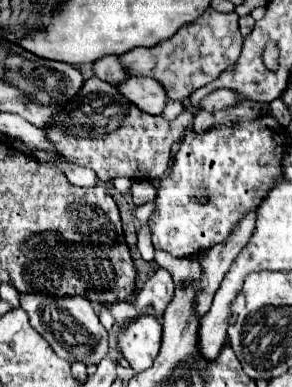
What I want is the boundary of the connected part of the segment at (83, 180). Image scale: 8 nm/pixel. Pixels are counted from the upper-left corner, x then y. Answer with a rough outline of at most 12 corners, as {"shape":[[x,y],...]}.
{"shape":[[61,160],[55,164],[75,186],[95,186],[95,172],[83,166],[67,168]]}

